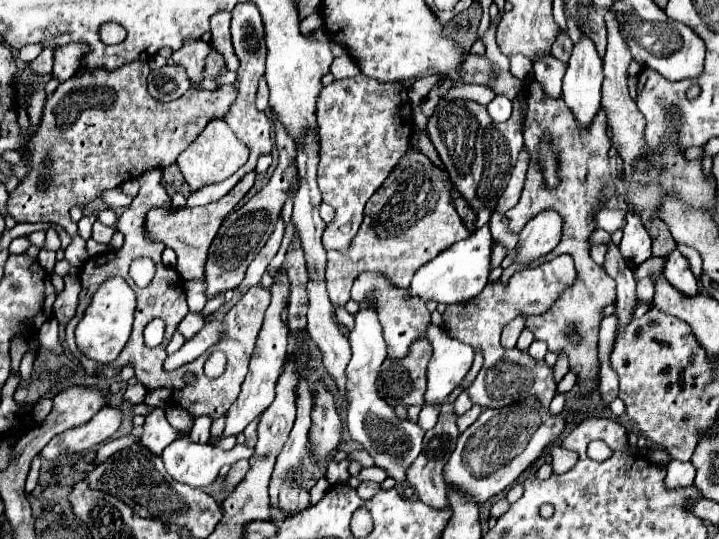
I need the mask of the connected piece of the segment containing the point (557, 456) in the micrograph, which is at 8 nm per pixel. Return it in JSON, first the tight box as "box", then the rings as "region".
{"box":[547,446,578,474],"region":[[[560,446],[549,448],[547,452],[552,457],[552,468],[556,474],[563,474],[573,468],[578,460],[578,455],[575,452],[564,450]]]}

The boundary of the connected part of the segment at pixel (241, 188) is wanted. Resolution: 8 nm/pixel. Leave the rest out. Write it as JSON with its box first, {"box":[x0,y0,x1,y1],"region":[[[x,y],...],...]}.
{"box":[146,172,256,280],"region":[[[250,172],[246,174],[232,192],[228,192],[226,196],[222,196],[218,202],[212,202],[212,204],[206,204],[206,206],[198,206],[198,208],[182,208],[182,210],[166,210],[166,208],[154,208],[148,212],[148,218],[146,218],[146,228],[148,228],[148,234],[154,238],[154,240],[160,240],[164,242],[168,248],[172,248],[176,254],[178,254],[178,274],[184,278],[184,280],[198,280],[202,278],[204,274],[204,264],[206,264],[206,258],[208,258],[208,248],[220,228],[220,224],[224,222],[224,218],[236,208],[236,204],[248,194],[248,190],[252,188],[254,184],[254,178],[256,178],[256,172]]]}

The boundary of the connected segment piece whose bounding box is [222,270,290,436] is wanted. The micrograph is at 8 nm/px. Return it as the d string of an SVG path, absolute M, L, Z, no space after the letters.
M280 270L278 280L280 280L280 284L272 286L272 302L270 302L270 306L266 310L264 324L262 324L262 330L258 334L258 342L256 342L256 348L254 348L254 354L252 354L252 360L250 360L250 378L244 382L238 400L232 404L232 408L226 414L226 428L224 428L222 436L240 434L274 400L274 386L276 386L276 380L278 380L282 360L286 358L286 346L288 346L288 328L282 324L280 312L284 308L286 296L290 294L290 284L288 284L288 278L286 278L284 270Z

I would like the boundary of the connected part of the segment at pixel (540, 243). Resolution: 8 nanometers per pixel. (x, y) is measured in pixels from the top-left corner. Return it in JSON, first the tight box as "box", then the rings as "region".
{"box":[514,212,562,264],"region":[[[540,212],[520,232],[514,262],[532,264],[552,252],[562,236],[562,218],[556,212]]]}

